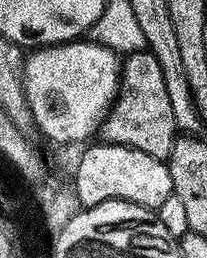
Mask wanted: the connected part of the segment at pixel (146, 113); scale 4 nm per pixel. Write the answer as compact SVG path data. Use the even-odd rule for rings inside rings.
M147 49L129 54L122 63L122 86L116 100L99 127L99 138L105 143L142 149L150 157L167 160L178 137L165 78L158 58Z

